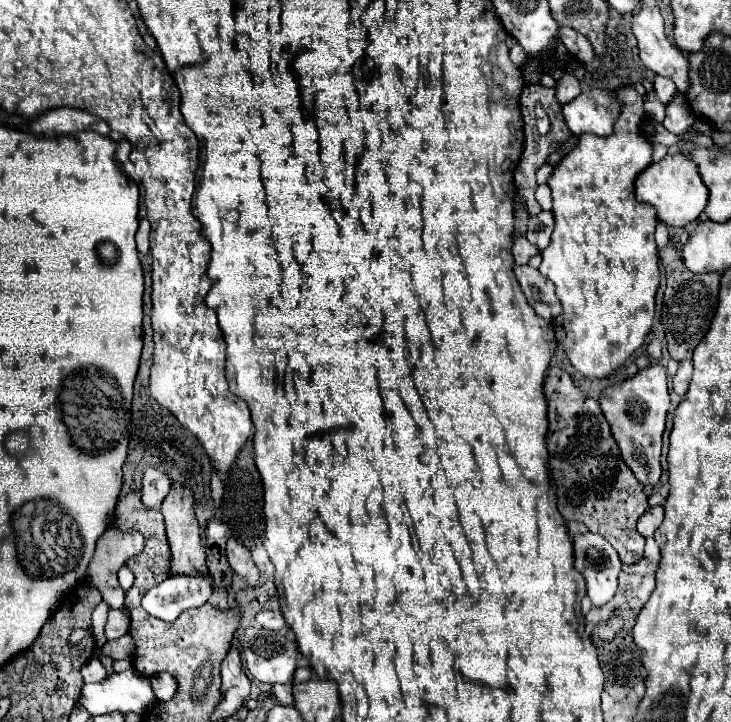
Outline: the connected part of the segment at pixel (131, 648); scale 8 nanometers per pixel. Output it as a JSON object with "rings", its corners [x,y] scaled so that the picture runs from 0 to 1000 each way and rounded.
{"rings":[[[174,878],[174,881],[166,881],[163,886],[146,886],[135,903],[152,911],[179,911],[185,906],[185,892],[179,878]]]}

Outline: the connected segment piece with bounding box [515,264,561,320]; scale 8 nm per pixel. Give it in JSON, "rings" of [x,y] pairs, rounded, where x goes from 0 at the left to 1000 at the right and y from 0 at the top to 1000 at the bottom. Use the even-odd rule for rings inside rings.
{"rings":[[[724,366],[705,368],[705,382],[715,399],[721,418],[740,440],[756,443],[767,435],[767,421],[759,407],[759,396],[735,371]]]}

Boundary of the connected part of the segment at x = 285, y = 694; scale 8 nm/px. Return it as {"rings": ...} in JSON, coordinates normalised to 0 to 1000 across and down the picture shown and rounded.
{"rings":[[[376,947],[373,950],[373,961],[382,970],[382,975],[398,975],[401,964],[398,964],[398,947]]]}

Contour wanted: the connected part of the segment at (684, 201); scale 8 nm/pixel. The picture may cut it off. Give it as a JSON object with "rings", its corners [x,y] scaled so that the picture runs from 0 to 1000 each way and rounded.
{"rings":[[[934,211],[912,213],[904,224],[891,224],[885,235],[880,235],[869,249],[869,266],[877,280],[896,285],[899,302],[904,302],[918,316],[932,316],[948,307],[967,283],[970,263],[953,235],[953,227]]]}

